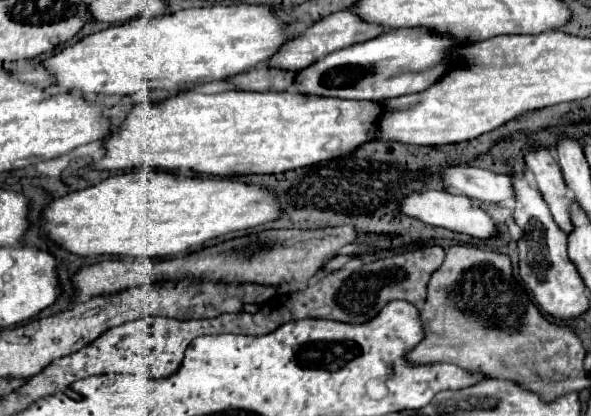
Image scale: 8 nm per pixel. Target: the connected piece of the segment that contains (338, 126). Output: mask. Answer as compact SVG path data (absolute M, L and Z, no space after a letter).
M185 91L173 97L167 97L159 103L151 103L151 101L143 101L137 103L129 109L127 117L115 125L111 129L111 135L105 137L103 143L103 157L99 161L95 161L91 165L91 169L99 169L99 171L125 171L125 169L161 169L161 171L179 171L179 169L189 169L193 173L203 173L203 175L253 175L253 173L283 173L289 169L297 169L297 167L307 167L319 161L327 161L333 157L339 157L343 153L347 153L349 149L355 149L357 145L363 145L367 141L371 141L371 129L373 129L373 121L377 121L379 113L377 113L377 103L375 101L345 101L345 99L331 99L331 97L315 97L315 95L301 95L301 93L249 93L249 91L223 91L223 93L195 93L195 91Z

